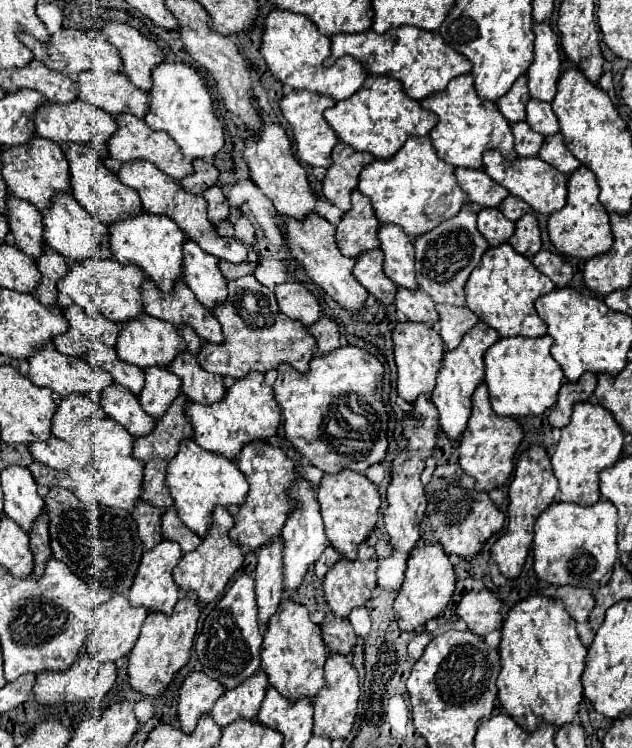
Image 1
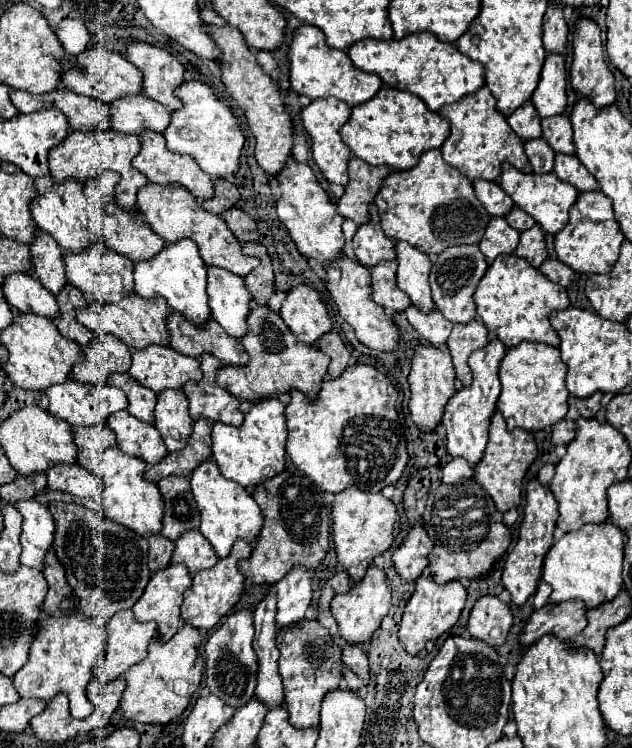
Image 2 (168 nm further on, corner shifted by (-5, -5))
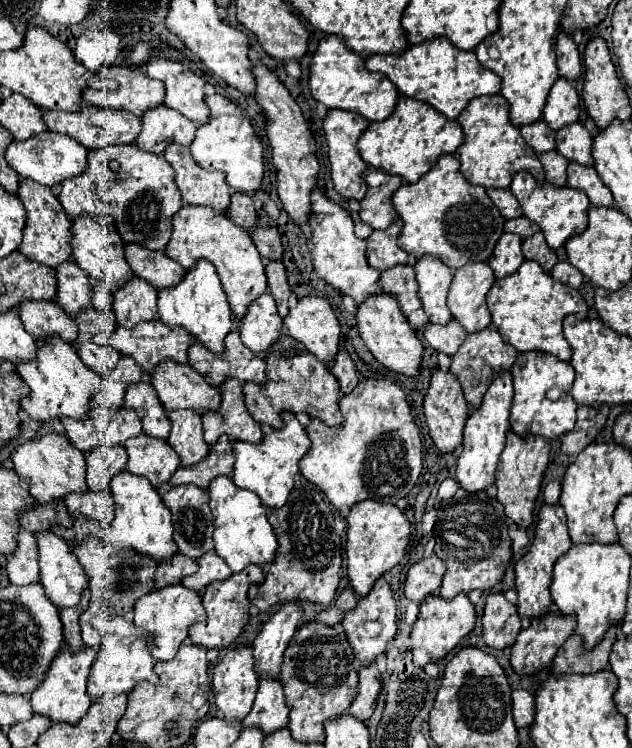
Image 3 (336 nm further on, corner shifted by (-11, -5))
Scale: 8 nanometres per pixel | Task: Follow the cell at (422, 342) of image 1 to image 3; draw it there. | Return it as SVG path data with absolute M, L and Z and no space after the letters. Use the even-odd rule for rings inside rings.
M438 368L432 372L432 382L424 398L424 416L428 424L428 434L440 454L454 452L458 446L462 446L462 432L470 412L468 412L468 402L464 400L462 394L462 386L452 372L442 372Z

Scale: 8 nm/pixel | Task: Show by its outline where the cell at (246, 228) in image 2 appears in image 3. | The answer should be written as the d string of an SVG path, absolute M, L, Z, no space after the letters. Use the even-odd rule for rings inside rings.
M256 226L254 230L250 230L250 236L260 252L262 258L266 260L282 260L282 240L280 240L280 234L276 228L262 228L262 226Z

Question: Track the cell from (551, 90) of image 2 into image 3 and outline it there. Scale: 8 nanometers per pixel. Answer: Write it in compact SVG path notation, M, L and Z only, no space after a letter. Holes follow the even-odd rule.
M558 78L548 96L544 120L552 130L560 130L562 126L576 122L578 116L580 116L580 98L576 88L566 78Z

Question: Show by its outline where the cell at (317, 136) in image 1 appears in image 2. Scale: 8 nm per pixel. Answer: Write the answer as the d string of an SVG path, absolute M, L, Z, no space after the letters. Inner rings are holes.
M338 98L312 100L300 112L302 124L304 124L306 132L312 138L312 156L314 156L314 162L318 164L318 168L322 170L322 174L326 176L328 182L338 182L342 186L348 182L346 164L348 164L348 158L350 158L350 148L342 142L338 130L348 120L348 116L350 116L350 106L346 106L346 102L338 102Z

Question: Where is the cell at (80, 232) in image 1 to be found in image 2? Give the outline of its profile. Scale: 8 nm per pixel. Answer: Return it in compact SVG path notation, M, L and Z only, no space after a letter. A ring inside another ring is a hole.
M94 242L84 248L84 252L66 252L64 254L64 268L68 282L74 282L82 292L92 294L98 302L118 302L122 294L134 292L134 280L132 280L132 262L104 246L104 242Z

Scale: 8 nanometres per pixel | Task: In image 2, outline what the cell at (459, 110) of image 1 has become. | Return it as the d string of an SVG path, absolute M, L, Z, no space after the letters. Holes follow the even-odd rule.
M482 86L480 90L476 90L472 94L466 94L456 104L442 106L440 114L450 122L450 136L446 138L446 142L440 148L444 162L454 166L458 172L462 172L462 176L466 176L470 180L476 180L476 178L498 180L502 162L508 162L518 170L524 170L524 168L526 168L526 172L532 170L532 166L524 154L522 140L514 134L514 130L510 130L506 116L502 116L496 110L496 98L490 94L490 90L486 86Z

